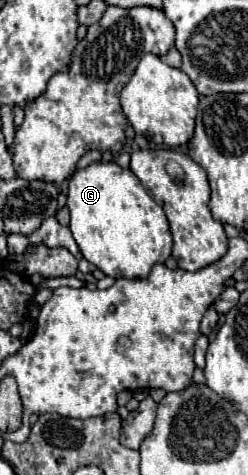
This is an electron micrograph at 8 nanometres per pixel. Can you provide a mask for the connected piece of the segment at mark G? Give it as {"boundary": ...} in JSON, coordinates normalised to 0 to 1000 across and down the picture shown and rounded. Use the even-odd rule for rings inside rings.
{"boundary":[[[391,341],[335,358],[310,358],[278,375],[278,404],[270,404],[270,434],[286,442],[286,488],[319,514],[335,543],[383,556],[423,581],[448,585],[512,585],[512,589],[569,589],[593,585],[625,556],[657,556],[690,539],[690,484],[657,438],[593,408],[569,392],[560,375],[520,358],[488,354],[464,341]]]}

